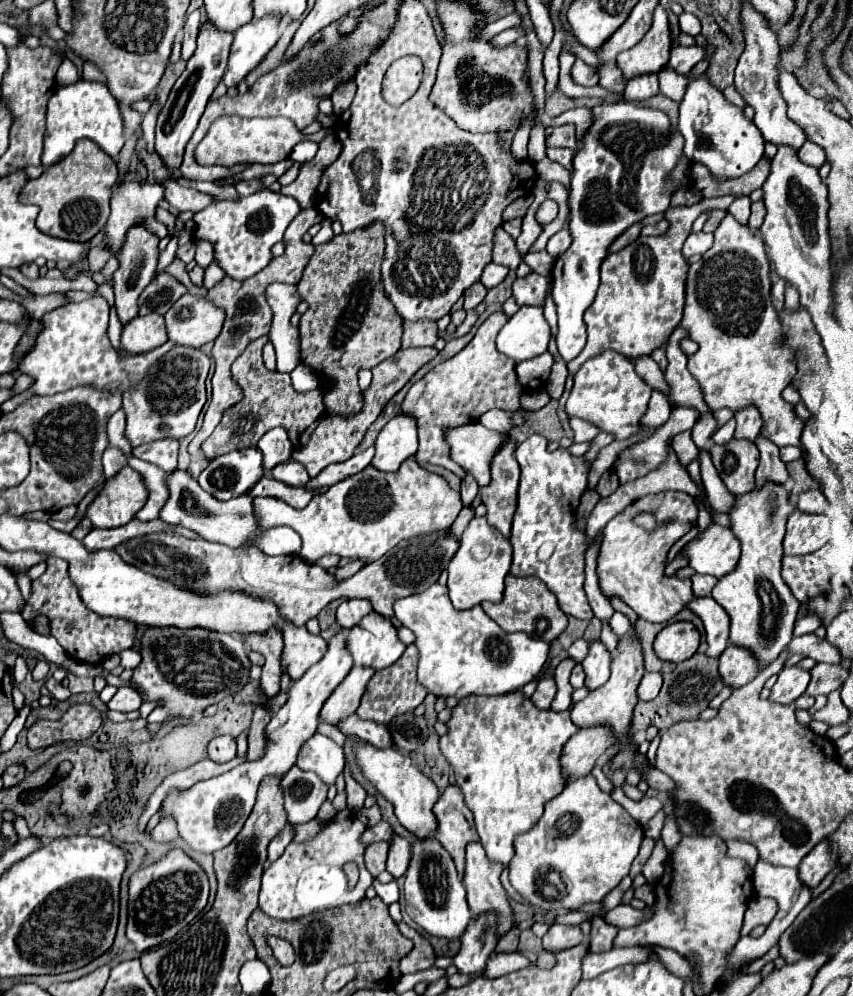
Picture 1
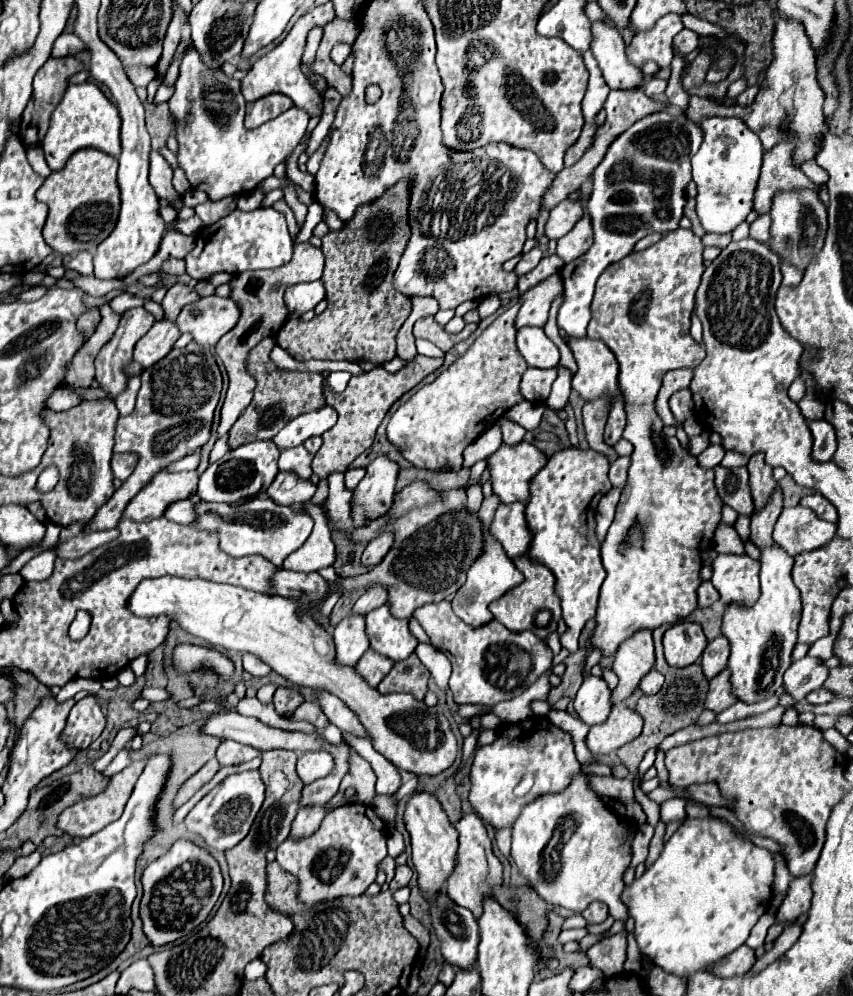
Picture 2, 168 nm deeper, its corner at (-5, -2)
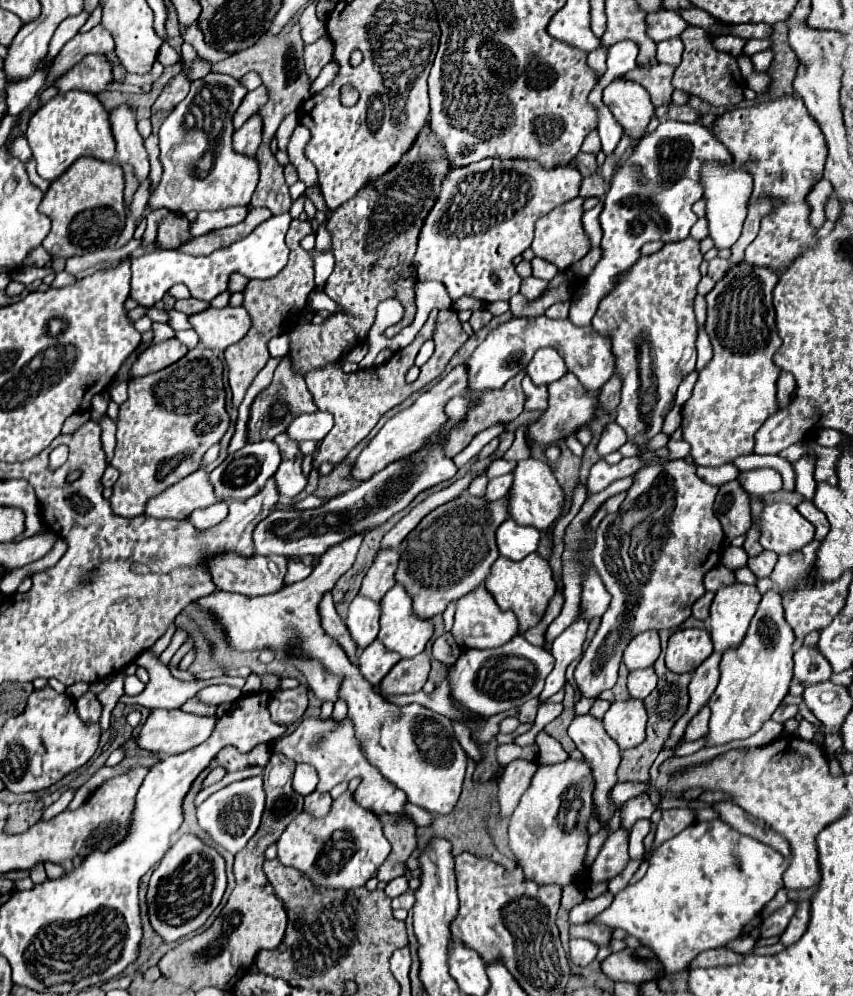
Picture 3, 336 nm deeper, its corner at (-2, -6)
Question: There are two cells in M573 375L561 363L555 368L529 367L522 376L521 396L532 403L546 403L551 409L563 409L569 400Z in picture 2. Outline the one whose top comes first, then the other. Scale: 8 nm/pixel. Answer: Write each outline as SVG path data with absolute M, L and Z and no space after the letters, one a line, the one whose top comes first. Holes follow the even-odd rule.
M561 363L557 364L557 377L546 401L551 409L563 409L563 405L569 400L570 390L573 390L571 386L572 378L573 375L569 368Z
M557 367L527 368L520 384L521 396L532 403L546 403L556 377Z

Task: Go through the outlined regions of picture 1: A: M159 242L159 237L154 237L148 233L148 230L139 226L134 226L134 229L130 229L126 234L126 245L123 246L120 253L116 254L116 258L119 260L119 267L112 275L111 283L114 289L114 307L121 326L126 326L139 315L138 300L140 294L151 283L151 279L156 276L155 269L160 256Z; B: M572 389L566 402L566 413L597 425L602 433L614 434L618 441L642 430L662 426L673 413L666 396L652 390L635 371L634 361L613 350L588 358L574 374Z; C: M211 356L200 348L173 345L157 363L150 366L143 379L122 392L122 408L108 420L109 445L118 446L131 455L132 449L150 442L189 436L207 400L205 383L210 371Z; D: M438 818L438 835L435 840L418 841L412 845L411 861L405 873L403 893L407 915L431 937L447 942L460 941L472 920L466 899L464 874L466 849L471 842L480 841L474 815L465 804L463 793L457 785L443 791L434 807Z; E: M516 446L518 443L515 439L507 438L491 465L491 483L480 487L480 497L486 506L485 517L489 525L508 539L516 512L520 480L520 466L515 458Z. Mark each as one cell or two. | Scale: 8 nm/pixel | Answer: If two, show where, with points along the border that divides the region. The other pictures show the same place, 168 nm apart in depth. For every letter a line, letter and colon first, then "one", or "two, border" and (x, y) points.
A: one
B: two, border (652, 390), (646, 409), (639, 418), (639, 422), (648, 428)
C: two, border (122, 408), (125, 415), (123, 437), (132, 448)
D: two, border (435, 840), (448, 853), (454, 863), (456, 874), (462, 880)
E: one

